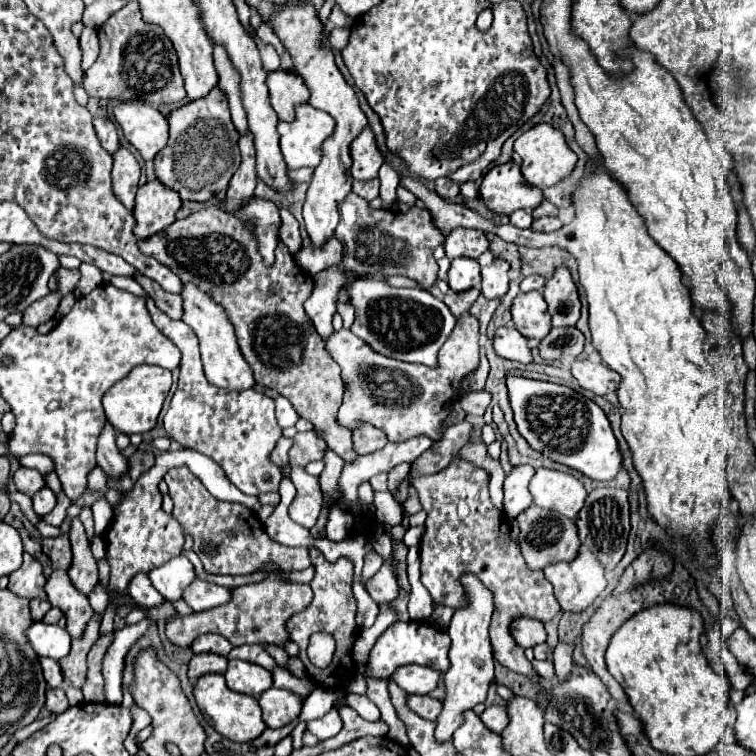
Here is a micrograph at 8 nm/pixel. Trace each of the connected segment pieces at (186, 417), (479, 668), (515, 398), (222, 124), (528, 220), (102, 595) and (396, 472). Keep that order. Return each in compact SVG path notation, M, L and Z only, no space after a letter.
M147 297L147 307L151 311L153 323L179 347L181 351L181 373L177 381L177 391L171 399L169 411L165 415L165 431L171 439L187 449L195 449L221 465L229 481L245 495L259 495L267 491L277 491L281 483L281 469L269 461L269 453L281 437L281 427L275 419L273 401L255 391L227 391L207 383L203 365L199 359L197 335L181 319L171 319L165 315L151 297Z
M471 575L461 577L461 583L465 585L465 591L469 595L469 607L457 609L451 619L451 625L449 625L449 635L453 641L451 649L449 649L451 667L443 675L443 681L447 687L447 697L443 701L443 711L437 717L437 729L435 729L437 741L449 739L453 735L453 731L463 725L463 721L465 721L463 713L467 709L473 709L477 703L485 701L489 683L493 681L495 663L493 663L493 651L491 651L491 643L489 643L493 597L489 597L489 591L485 591L481 581L477 581Z
M509 375L507 387L517 429L535 451L543 453L555 463L581 471L593 481L609 483L617 477L623 467L623 457L611 423L599 405L569 387L547 381Z
M213 89L205 101L191 101L175 109L169 117L169 143L155 157L157 179L177 191L183 201L209 201L215 193L227 189L241 163L239 133L233 129L229 107L219 89Z
M519 209L519 211L513 211L513 213L509 215L509 221L511 221L511 225L515 225L515 227L519 227L519 229L527 229L527 227L531 227L533 217L531 217L529 211Z
M97 585L97 589L93 591L93 597L89 597L91 601L91 607L97 615L103 615L105 613L105 607L107 607L107 593L103 591L101 585Z
M405 463L405 465L397 465L395 469L391 469L391 471L389 471L389 481L387 481L387 483L389 483L389 493L391 493L391 495L395 495L395 493L397 493L397 487L399 487L399 485L401 485L401 481L407 477L409 467L411 467L411 465L407 465L407 463Z

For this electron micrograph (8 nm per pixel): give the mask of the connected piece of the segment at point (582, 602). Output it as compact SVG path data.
M581 549L573 563L549 565L545 577L553 585L561 609L569 613L585 611L607 585L601 563L587 549Z

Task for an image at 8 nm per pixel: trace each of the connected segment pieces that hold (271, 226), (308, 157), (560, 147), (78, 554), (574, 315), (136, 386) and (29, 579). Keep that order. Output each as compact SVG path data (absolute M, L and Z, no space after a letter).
M253 199L241 213L233 213L239 219L255 221L255 235L261 245L261 255L265 257L265 263L273 263L275 259L275 247L279 243L279 227L281 227L281 217L277 213L277 207L271 201L265 199Z
M299 105L293 123L279 123L281 151L289 169L317 167L323 157L323 141L335 131L335 119L311 105Z
M539 123L539 125L531 127L529 131L525 131L521 137L517 137L515 151L523 159L523 163L521 163L523 177L527 179L527 183L531 183L531 185L535 185L539 189L553 187L559 181L563 181L565 177L569 177L573 167L575 167L575 163L577 163L577 155L565 143L563 133L559 129L547 125L547 123Z
M75 517L71 521L69 537L71 537L71 545L73 545L73 563L71 563L71 569L69 569L69 577L81 593L89 595L99 581L97 561L91 553L89 539L85 535L85 529L83 529L83 523L79 521L79 517Z
M555 271L555 275L545 285L545 301L549 305L553 327L573 327L577 323L581 313L581 301L569 271Z
M139 365L129 373L129 377L121 379L105 397L103 397L103 409L107 415L107 421L125 435L133 433L147 433L155 427L159 411L163 407L163 401L171 389L171 371L153 367L153 365Z
M29 553L23 555L23 565L21 569L17 569L15 573L9 575L9 591L13 591L19 597L25 599L47 599L45 595L45 575L43 575L43 567L41 563L31 557Z

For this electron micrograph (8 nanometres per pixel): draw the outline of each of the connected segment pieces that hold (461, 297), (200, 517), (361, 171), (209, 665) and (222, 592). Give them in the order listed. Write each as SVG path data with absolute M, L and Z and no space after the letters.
M469 289L465 293L453 293L453 291L449 291L443 297L443 301L445 301L445 305L451 309L451 313L455 317L461 317L463 313L467 313L471 309L471 305L477 301L477 297L479 297L477 289Z
M173 467L167 471L165 481L169 485L169 497L173 499L173 517L181 523L183 531L195 541L193 551L203 561L203 569L209 575L249 575L269 561L275 561L281 571L303 571L311 565L307 547L285 547L273 541L255 513L237 503L223 503L209 495L203 483L185 467Z
M363 127L363 131L351 141L349 145L353 165L351 165L351 175L355 179L373 179L379 173L379 167L383 165L383 157L375 145L375 137L371 127Z
M201 653L201 655L193 655L187 677L191 683L195 683L199 677L203 677L207 673L225 673L225 669L227 669L227 657Z
M197 577L191 585L187 585L183 589L183 601L193 611L205 611L205 609L223 605L225 601L229 601L229 589L219 587L215 583L209 583L209 581L203 581L203 579Z

